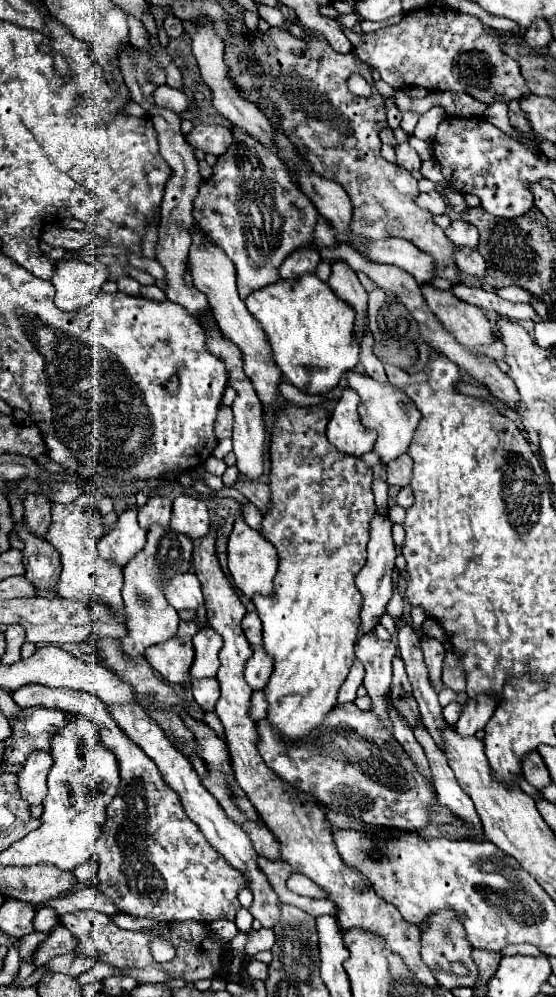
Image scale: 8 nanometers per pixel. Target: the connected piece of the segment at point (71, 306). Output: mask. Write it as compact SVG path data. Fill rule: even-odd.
M84 260L60 262L52 276L56 288L54 304L64 312L82 310L96 298L106 278L108 268L104 264L90 264Z

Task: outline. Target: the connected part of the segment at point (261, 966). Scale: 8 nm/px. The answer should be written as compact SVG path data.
M250 960L250 964L246 966L246 970L248 970L248 974L252 978L258 978L258 980L268 978L268 966L264 962L260 962L260 960Z

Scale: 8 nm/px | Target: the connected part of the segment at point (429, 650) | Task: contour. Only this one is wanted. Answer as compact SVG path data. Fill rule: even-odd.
M424 638L422 640L422 650L424 650L424 662L428 666L428 672L430 672L430 682L434 686L434 690L440 694L442 690L446 690L442 678L440 678L440 672L442 672L442 660L444 660L444 648L438 640L430 640L430 638Z

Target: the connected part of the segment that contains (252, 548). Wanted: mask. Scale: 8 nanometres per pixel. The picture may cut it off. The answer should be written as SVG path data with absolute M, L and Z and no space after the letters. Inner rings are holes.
M242 518L236 520L234 530L228 538L228 570L236 588L244 596L248 598L254 598L256 594L272 596L274 576L278 570L278 552L266 538L262 538L256 530L252 530Z

